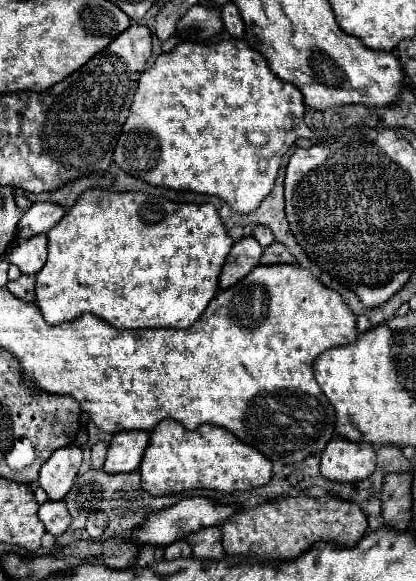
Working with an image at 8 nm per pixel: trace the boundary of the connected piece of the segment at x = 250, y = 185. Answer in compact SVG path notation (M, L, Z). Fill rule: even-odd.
M227 39L221 42L180 42L169 52L169 54L161 54L153 68L147 70L145 74L141 74L139 78L139 86L135 90L135 98L131 104L131 116L127 118L123 132L119 136L117 148L115 148L115 164L121 166L125 172L155 184L155 186L165 186L171 190L191 190L191 192L199 192L199 194L211 194L211 196L219 196L221 200L225 200L235 212L251 212L255 210L273 190L275 186L275 178L277 172L281 168L281 158L285 156L285 152L295 144L298 138L309 138L315 134L315 140L318 138L317 132L311 130L305 122L303 122L303 112L305 112L305 104L303 104L303 96L301 92L291 84L291 82L283 82L279 80L271 68L267 66L267 60L249 48L249 44L245 40Z

